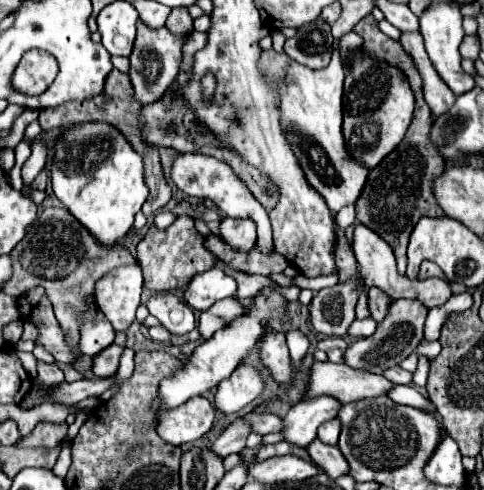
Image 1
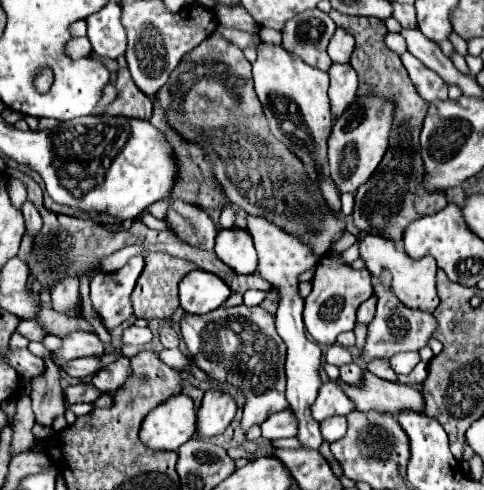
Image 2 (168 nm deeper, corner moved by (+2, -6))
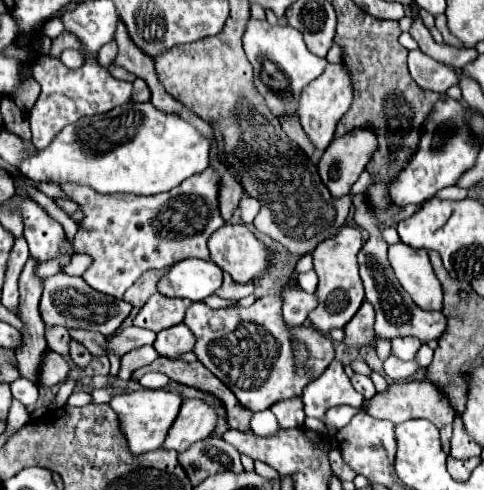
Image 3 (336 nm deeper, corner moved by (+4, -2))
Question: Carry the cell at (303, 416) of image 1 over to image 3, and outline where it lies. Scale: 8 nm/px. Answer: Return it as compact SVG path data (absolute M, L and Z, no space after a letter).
M331 362L317 380L305 386L301 398L305 404L305 414L319 420L323 420L325 412L331 406L347 404L353 408L361 408L365 404L365 398L351 386L341 362Z

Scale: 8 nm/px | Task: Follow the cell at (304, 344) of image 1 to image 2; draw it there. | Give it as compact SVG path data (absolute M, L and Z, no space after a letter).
M247 216L247 228L251 232L251 236L255 238L255 250L259 254L259 274L277 290L279 294L279 310L277 310L277 332L283 338L283 342L287 344L287 400L289 400L289 408L293 410L293 414L299 420L299 434L297 438L301 440L301 444L309 450L319 450L323 436L319 432L319 422L315 422L311 418L311 410L309 406L315 402L319 386L321 386L321 376L319 376L319 368L321 368L321 348L311 342L305 334L305 324L303 324L303 298L299 294L299 274L305 268L313 268L317 264L319 258L315 258L311 254L311 250L297 238L287 236L283 230L275 228L275 224L271 224L269 220L263 220L259 216Z

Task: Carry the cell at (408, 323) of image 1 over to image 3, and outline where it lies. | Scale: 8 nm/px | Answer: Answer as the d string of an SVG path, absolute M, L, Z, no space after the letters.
M357 194L353 198L353 206L355 206L355 222L369 232L369 240L359 250L359 272L361 272L361 280L363 280L363 286L365 286L365 298L375 308L375 326L373 326L375 328L375 338L393 340L393 338L413 336L413 338L421 340L423 344L429 342L429 340L437 340L443 334L445 326L447 326L447 320L445 320L443 312L421 310L417 304L413 304L413 300L401 288L401 284L397 282L397 278L395 278L395 274L389 266L387 244L381 238L381 230L377 228L375 214L365 204L365 194Z

